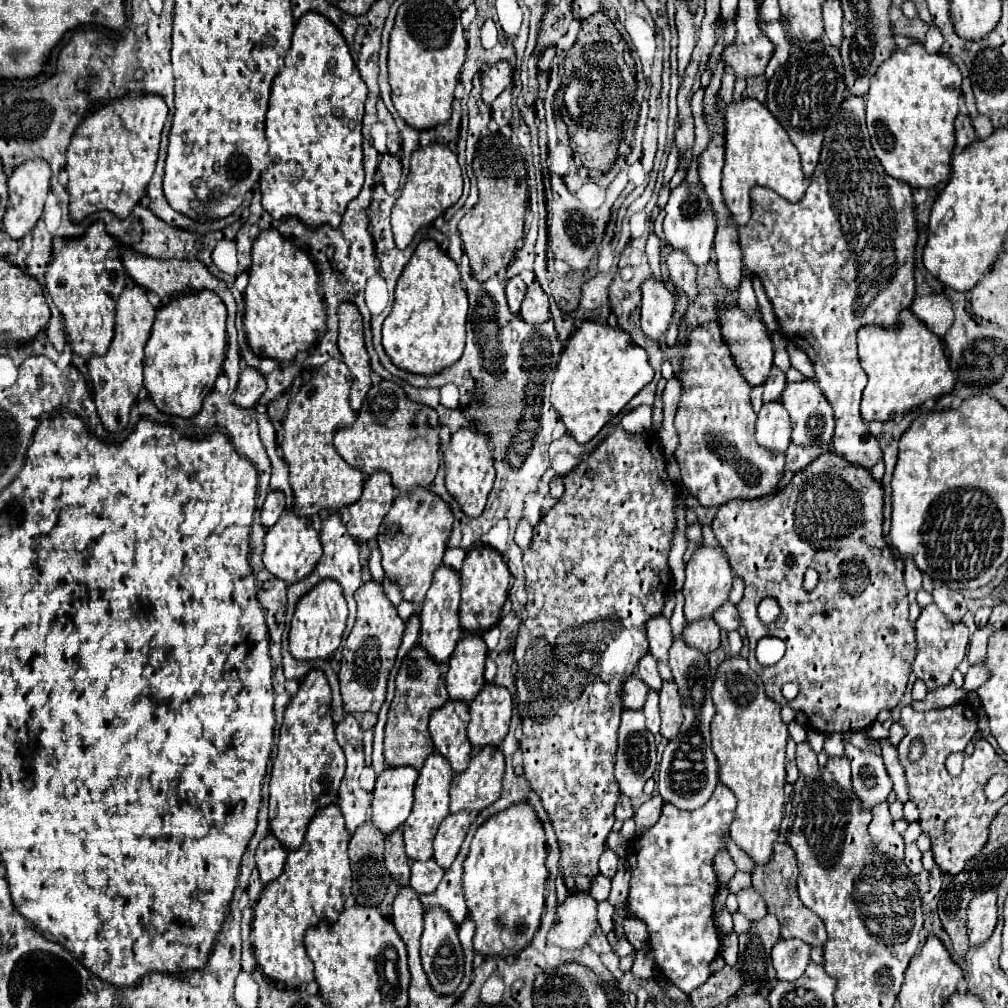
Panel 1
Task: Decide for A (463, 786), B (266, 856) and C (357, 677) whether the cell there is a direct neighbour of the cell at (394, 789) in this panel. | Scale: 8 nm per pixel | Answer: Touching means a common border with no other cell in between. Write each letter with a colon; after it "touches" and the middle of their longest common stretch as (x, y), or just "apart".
A: apart
B: apart
C: apart

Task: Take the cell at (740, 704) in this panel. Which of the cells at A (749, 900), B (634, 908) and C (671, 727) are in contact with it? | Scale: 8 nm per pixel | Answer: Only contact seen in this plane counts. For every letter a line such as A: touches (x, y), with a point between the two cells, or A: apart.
A: apart
B: touches (735, 805)
C: apart

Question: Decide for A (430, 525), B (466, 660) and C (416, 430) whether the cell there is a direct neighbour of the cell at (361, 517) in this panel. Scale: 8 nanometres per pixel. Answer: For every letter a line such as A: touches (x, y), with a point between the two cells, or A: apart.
A: touches (386, 514)
B: apart
C: touches (388, 473)

